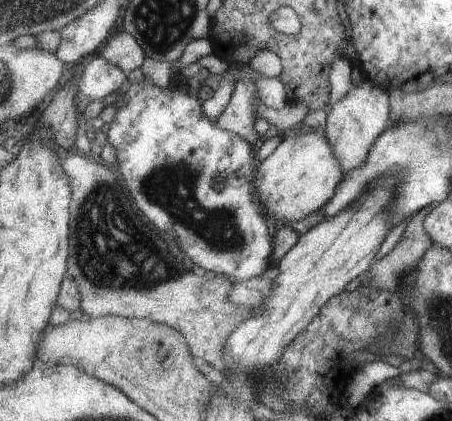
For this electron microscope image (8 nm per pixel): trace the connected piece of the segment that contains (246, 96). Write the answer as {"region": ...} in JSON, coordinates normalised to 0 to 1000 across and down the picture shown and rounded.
{"region":[[[540,185],[527,197],[513,223],[504,254],[478,283],[478,292],[493,309],[511,311],[538,325],[562,354],[571,354],[584,325],[566,311],[569,254],[580,247],[573,235],[571,209],[558,188]]]}

